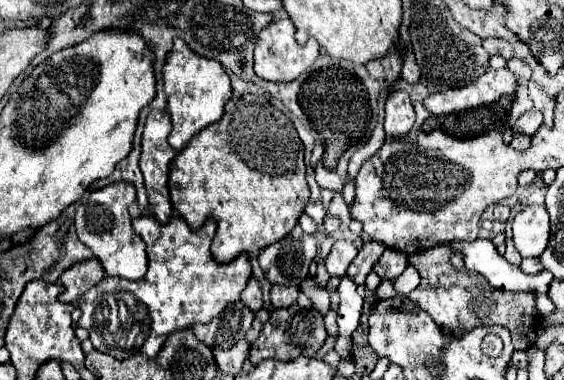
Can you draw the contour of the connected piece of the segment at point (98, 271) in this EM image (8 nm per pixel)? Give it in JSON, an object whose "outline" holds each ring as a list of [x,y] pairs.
{"outline":[[[89,259],[83,263],[75,263],[59,277],[59,283],[65,287],[61,299],[67,303],[77,301],[85,291],[95,287],[105,277],[105,271],[97,259]]]}

